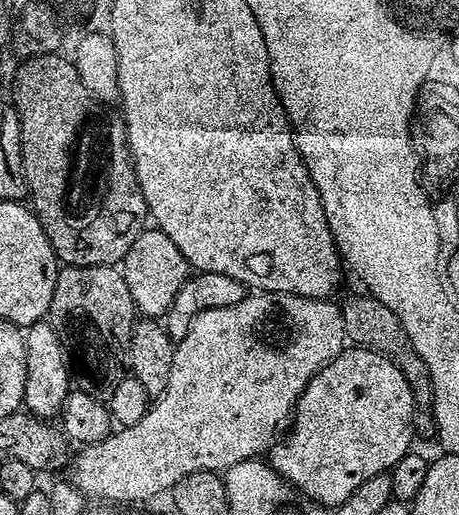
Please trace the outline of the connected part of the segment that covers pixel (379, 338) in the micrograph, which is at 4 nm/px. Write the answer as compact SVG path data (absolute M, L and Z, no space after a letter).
M363 295L364 297L348 297L340 305L340 314L344 320L344 336L355 348L369 349L394 363L398 371L402 371L402 376L406 378L406 383L410 383L410 391L414 395L416 404L416 414L412 420L415 432L424 437L428 437L437 432L436 419L432 416L432 380L428 365L422 363L422 355L418 355L412 350L410 335L406 335L406 327L402 327L402 319L386 307L377 297Z

